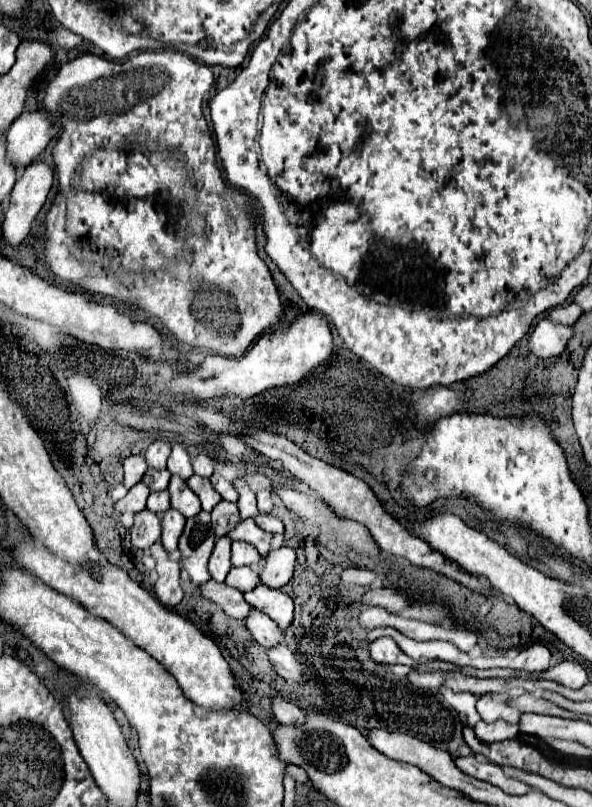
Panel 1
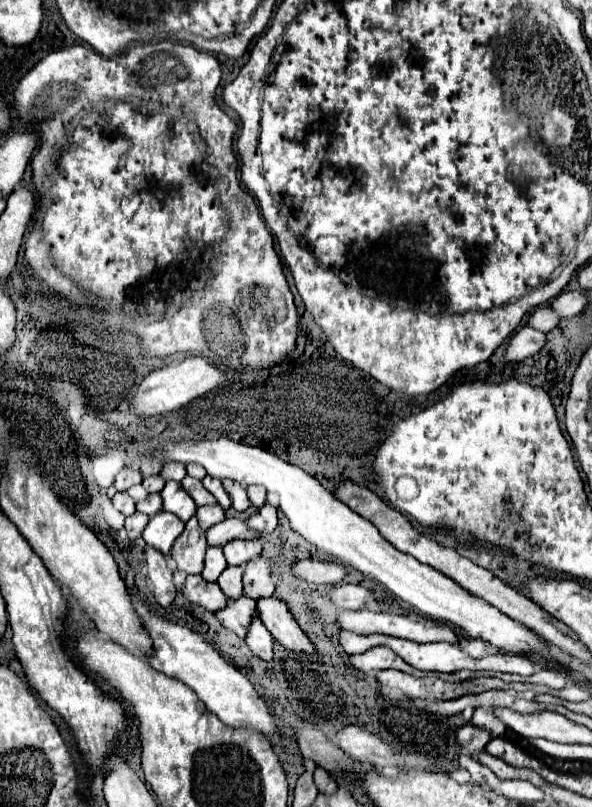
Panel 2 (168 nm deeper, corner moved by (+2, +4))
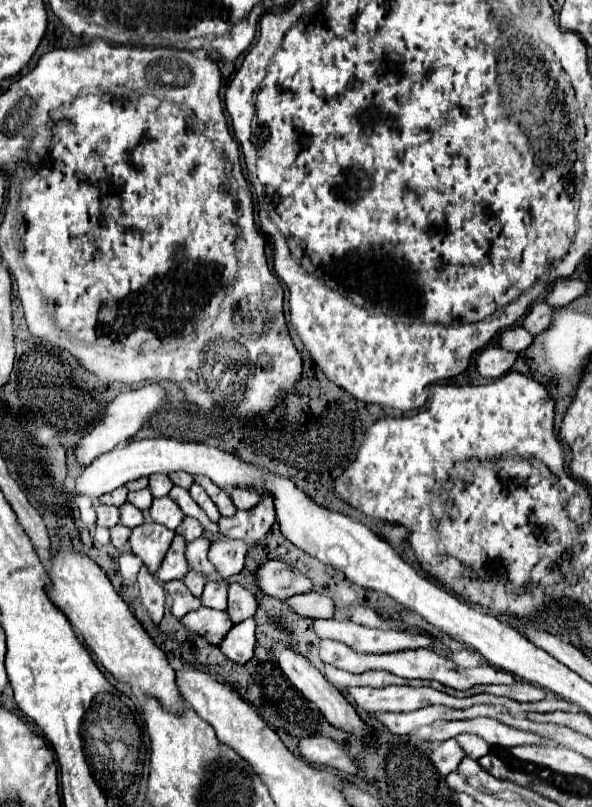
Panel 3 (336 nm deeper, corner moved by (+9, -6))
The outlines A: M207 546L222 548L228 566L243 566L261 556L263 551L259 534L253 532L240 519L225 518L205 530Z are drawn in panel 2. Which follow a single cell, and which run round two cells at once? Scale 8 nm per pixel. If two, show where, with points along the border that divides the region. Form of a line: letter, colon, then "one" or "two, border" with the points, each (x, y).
A: two, border (258, 538), (235, 538), (221, 547)

